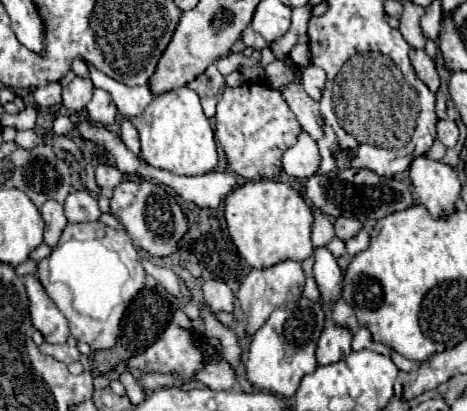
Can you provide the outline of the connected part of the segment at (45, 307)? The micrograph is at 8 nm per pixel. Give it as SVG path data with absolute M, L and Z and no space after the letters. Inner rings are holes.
M25 275L23 281L31 301L29 311L31 311L31 321L35 329L43 333L47 343L65 343L69 337L69 321L65 319L65 315L47 297L37 275Z

